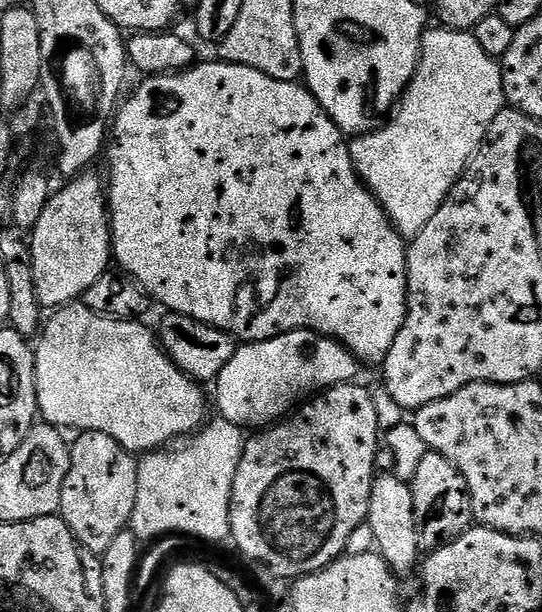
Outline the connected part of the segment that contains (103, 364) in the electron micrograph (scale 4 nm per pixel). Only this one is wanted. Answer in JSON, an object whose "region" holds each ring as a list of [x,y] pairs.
{"region":[[[75,302],[67,304],[55,311],[54,316],[45,321],[44,327],[41,329],[40,335],[36,340],[36,351],[34,354],[34,381],[36,382],[36,390],[38,391],[38,410],[41,419],[45,423],[59,429],[78,428],[82,432],[103,432],[112,438],[116,438],[116,442],[120,442],[120,446],[124,446],[135,454],[145,454],[155,451],[163,446],[169,445],[171,442],[181,441],[183,438],[195,433],[202,427],[206,416],[206,396],[201,392],[199,385],[186,376],[172,362],[172,358],[163,350],[153,327],[145,328],[145,323],[136,320],[114,320],[111,316],[101,316],[92,310],[88,310],[85,304]]]}

